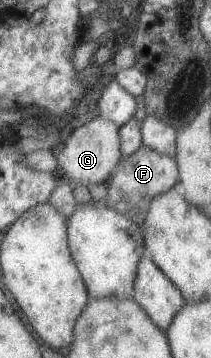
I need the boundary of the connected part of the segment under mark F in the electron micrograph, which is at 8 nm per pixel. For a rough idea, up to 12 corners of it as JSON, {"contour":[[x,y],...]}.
{"contour":[[142,144],[119,162],[105,202],[142,228],[179,186],[176,158]]}

